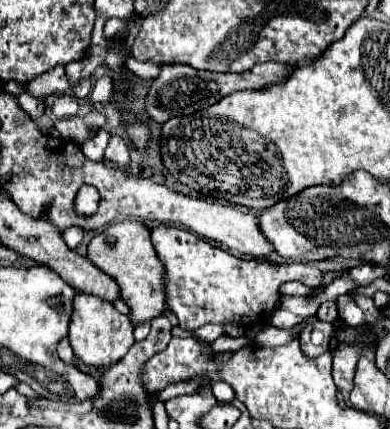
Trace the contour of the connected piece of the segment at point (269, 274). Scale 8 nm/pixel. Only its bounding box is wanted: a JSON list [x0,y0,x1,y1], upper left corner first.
[152,225,322,331]

